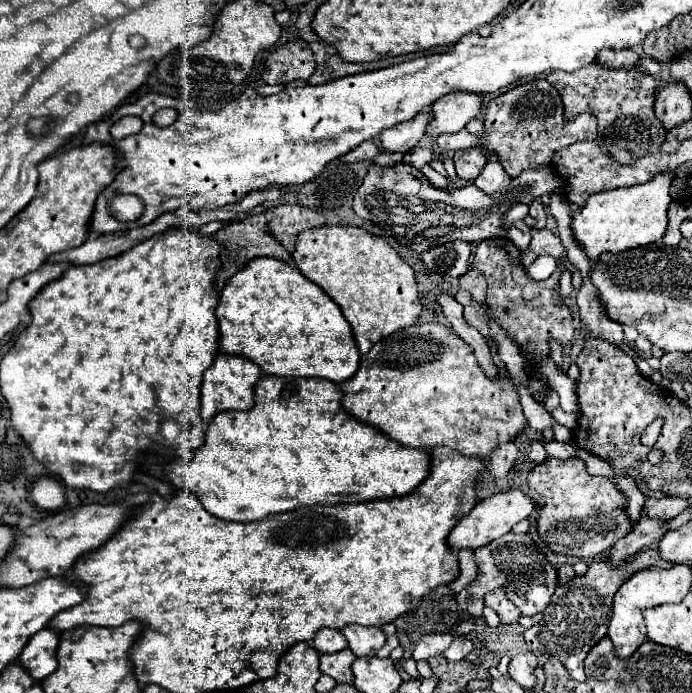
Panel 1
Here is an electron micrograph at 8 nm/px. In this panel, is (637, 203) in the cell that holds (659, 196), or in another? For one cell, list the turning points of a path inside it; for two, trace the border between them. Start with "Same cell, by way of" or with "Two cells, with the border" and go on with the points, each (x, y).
Same cell, by way of (648, 206)

